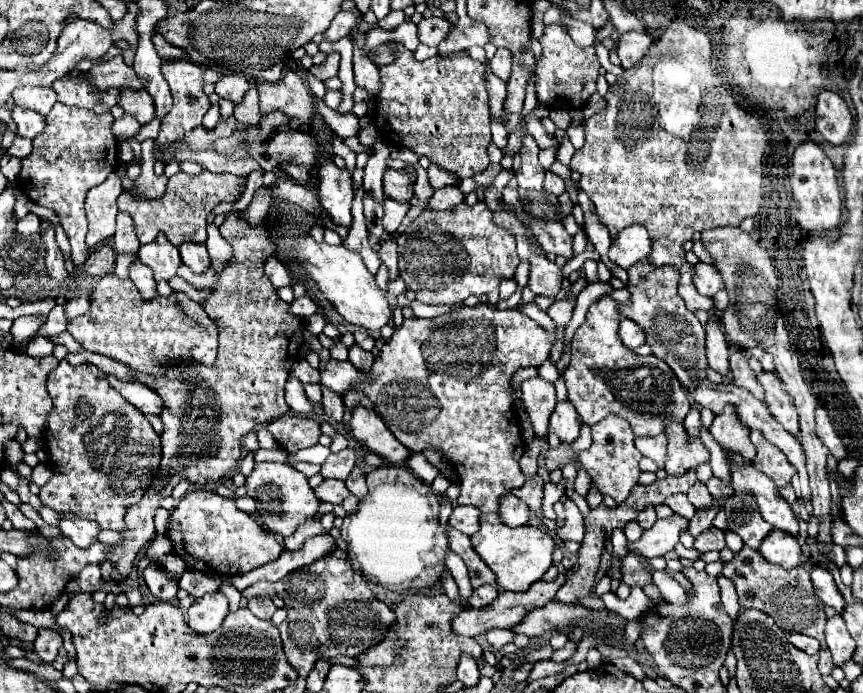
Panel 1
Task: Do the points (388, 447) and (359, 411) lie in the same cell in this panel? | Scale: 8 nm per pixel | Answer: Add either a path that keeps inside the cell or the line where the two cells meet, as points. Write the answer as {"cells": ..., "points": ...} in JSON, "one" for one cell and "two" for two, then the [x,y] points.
{"cells":"one","points":[[369,432]]}

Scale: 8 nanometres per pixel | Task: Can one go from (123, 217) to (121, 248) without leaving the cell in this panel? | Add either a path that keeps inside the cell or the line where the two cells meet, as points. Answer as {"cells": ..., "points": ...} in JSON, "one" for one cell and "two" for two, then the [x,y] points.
{"cells":"one","points":[[120,239]]}

